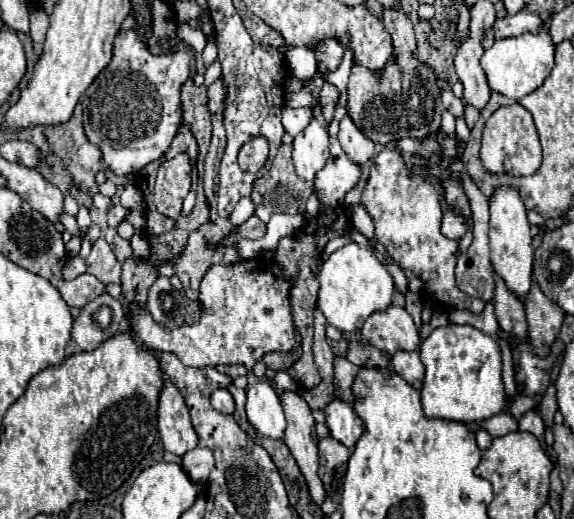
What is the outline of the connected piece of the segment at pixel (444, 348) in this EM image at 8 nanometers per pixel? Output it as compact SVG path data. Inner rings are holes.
M444 325L420 345L420 357L426 367L422 387L422 407L426 417L450 421L478 421L506 413L510 403L502 383L502 355L494 337L472 325Z

